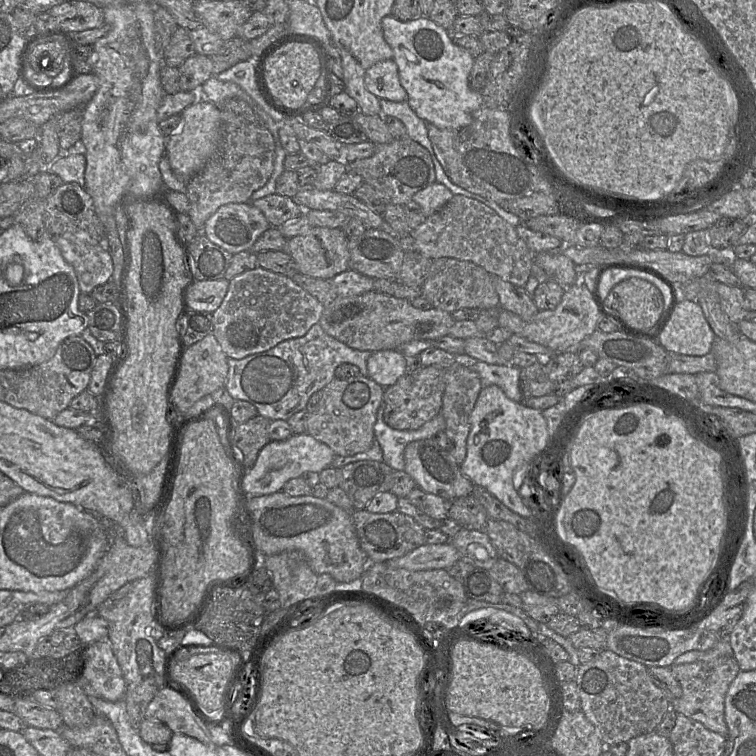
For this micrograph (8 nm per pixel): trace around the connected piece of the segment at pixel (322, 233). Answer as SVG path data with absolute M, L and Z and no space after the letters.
M313 227L305 234L287 239L283 251L291 256L299 273L313 278L331 280L350 269L348 238L341 228Z

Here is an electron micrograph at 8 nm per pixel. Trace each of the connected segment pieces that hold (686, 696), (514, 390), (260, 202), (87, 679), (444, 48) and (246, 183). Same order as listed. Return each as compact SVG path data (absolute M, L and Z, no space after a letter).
M734 655L710 661L697 660L693 663L672 665L671 670L682 688L681 697L671 702L671 709L727 738L728 727L724 717L724 701L729 685L740 672Z
M478 361L469 368L479 374L482 388L497 385L511 400L523 401L523 394L520 389L520 367L512 364L489 364Z
M271 194L251 202L258 208L270 227L279 227L287 221L294 220L304 213L304 210L293 200L286 196Z
M99 640L83 647L84 667L82 674L74 681L88 697L97 697L110 702L124 699L127 683L118 664L109 640Z
M389 15L382 19L382 30L385 41L393 50L399 80L407 92L407 102L416 115L440 129L468 126L474 112L483 106L481 92L469 86L475 58L453 42L448 30L427 16L418 15L415 19L402 22Z
M231 98L216 106L221 118L219 147L203 169L187 182L185 193L190 202L187 215L199 232L221 206L249 203L252 194L271 177L276 157L273 135L245 101Z

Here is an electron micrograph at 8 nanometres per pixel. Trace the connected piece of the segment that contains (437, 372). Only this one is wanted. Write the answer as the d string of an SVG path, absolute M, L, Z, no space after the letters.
M423 366L406 373L394 385L384 389L384 421L396 430L416 430L440 413L444 391L445 369L442 367Z

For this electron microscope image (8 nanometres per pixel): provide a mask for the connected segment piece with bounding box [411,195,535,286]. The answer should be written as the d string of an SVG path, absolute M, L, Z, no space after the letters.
M453 195L441 209L412 230L411 235L415 251L431 260L448 257L470 261L517 286L524 286L532 274L535 254L519 237L516 228L476 199Z

